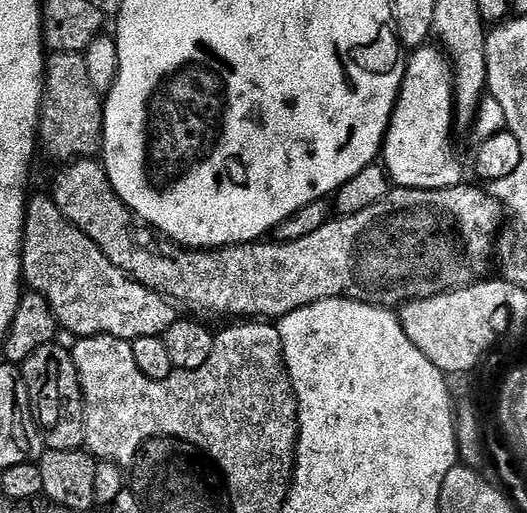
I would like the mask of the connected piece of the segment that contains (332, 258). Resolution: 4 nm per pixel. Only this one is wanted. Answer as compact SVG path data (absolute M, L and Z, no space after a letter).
M84 156L78 160L72 160L62 167L63 171L55 178L55 183L49 189L49 197L55 201L55 207L62 212L67 219L75 225L111 263L119 269L122 274L128 274L137 284L149 288L153 292L163 295L164 298L180 307L188 306L191 310L200 310L203 314L228 314L231 320L278 320L284 318L289 312L297 312L314 302L320 302L326 298L352 298L358 302L364 302L370 306L385 306L388 308L399 308L409 302L416 302L419 298L432 298L438 294L444 294L450 290L460 290L462 286L470 286L471 283L480 281L487 270L487 261L491 258L491 241L495 238L495 229L499 226L499 214L501 218L501 207L490 193L483 191L478 185L467 186L460 184L441 188L440 190L425 190L422 188L392 188L388 190L387 195L377 204L365 208L365 212L356 214L344 214L342 216L332 217L317 232L312 232L309 236L301 236L301 240L292 242L276 241L257 241L242 246L224 246L221 250L188 250L181 246L176 246L170 240L160 241L158 237L148 227L140 224L135 215L125 203L119 199L117 192L109 184L107 173L103 170L102 161L96 160L91 156Z

